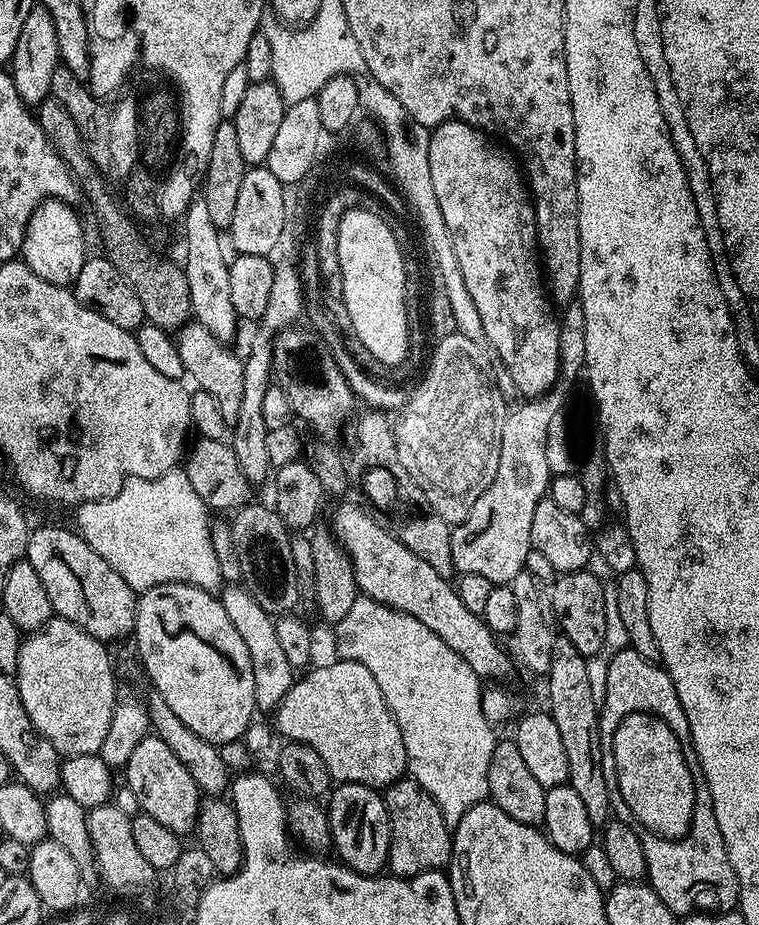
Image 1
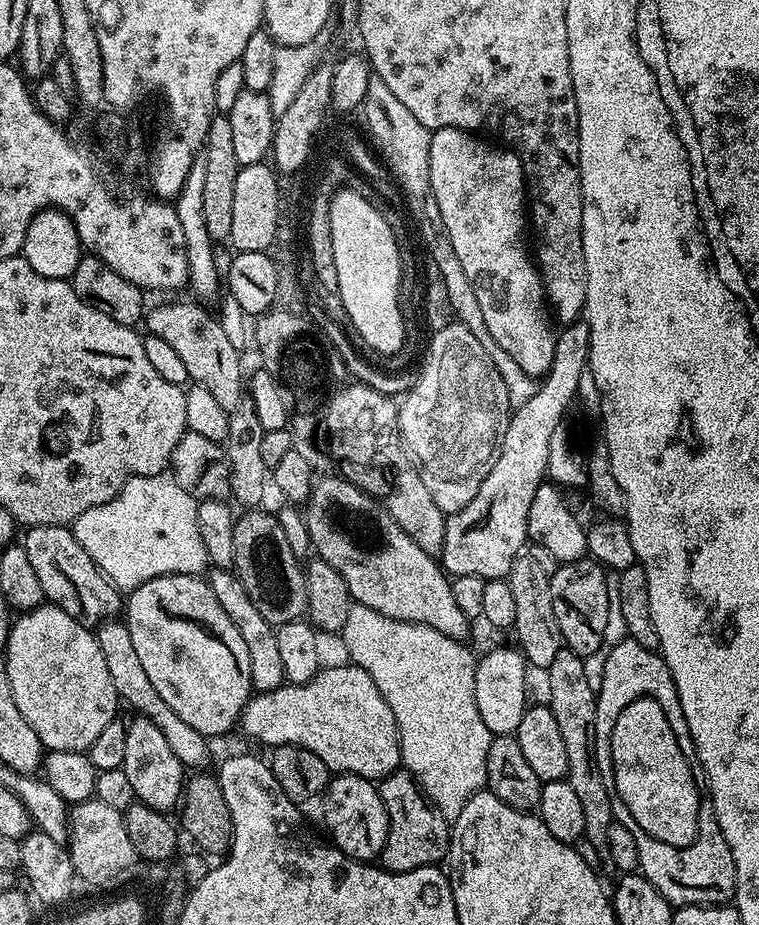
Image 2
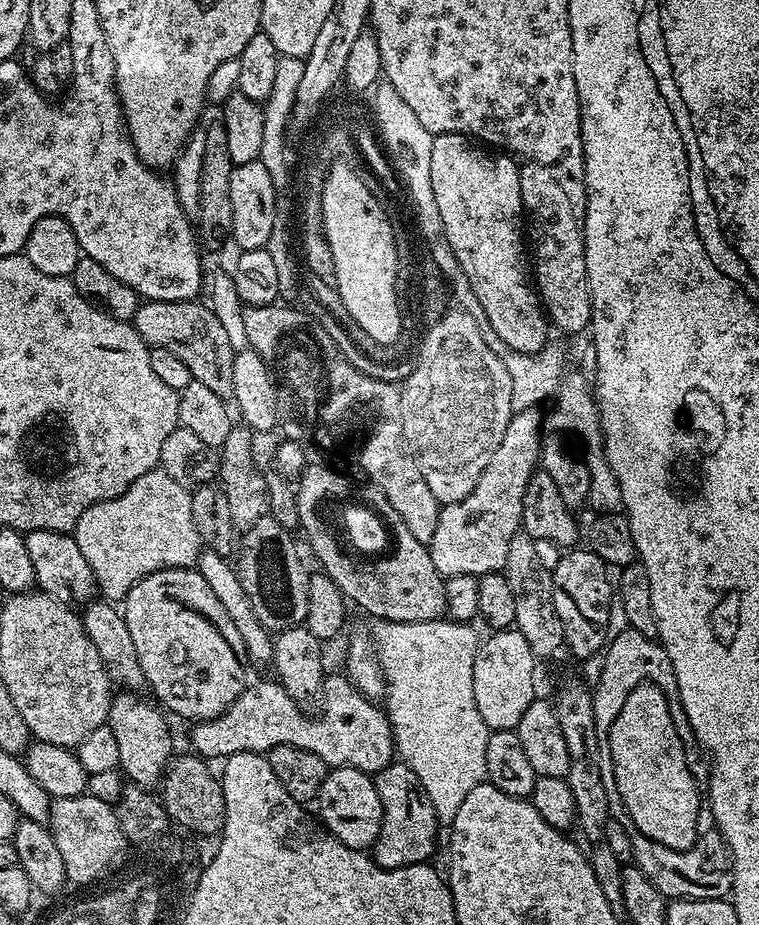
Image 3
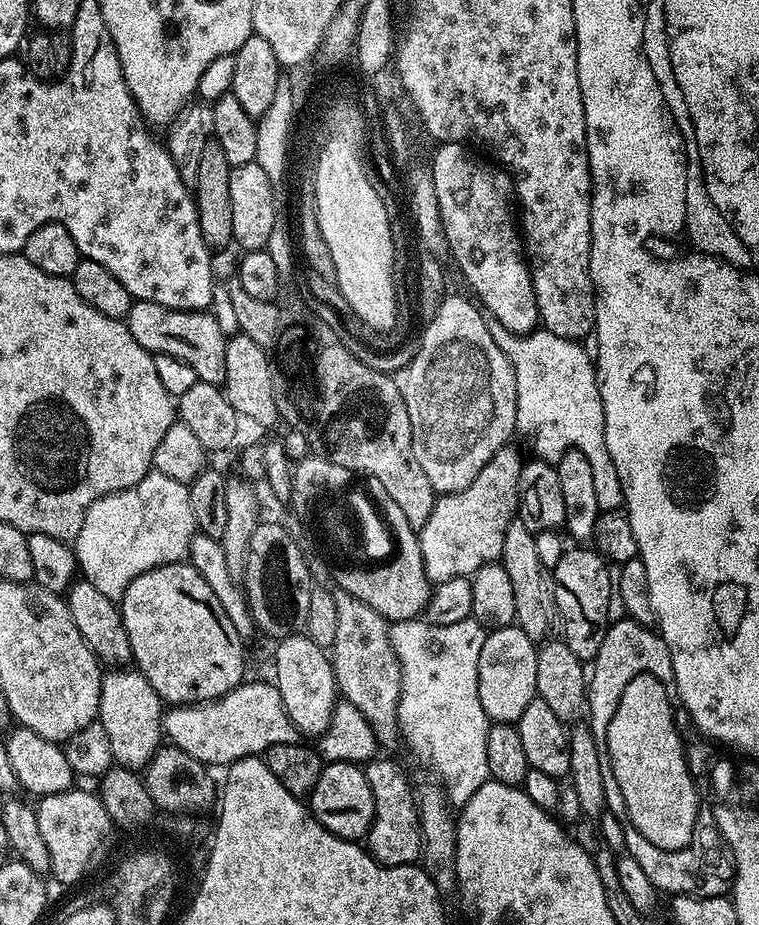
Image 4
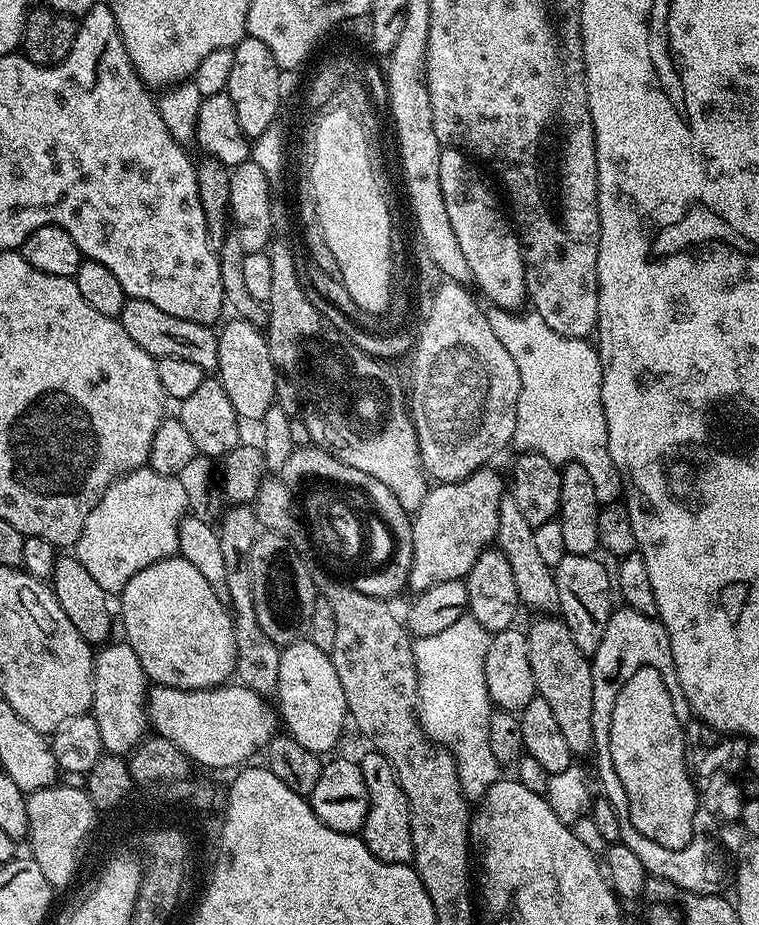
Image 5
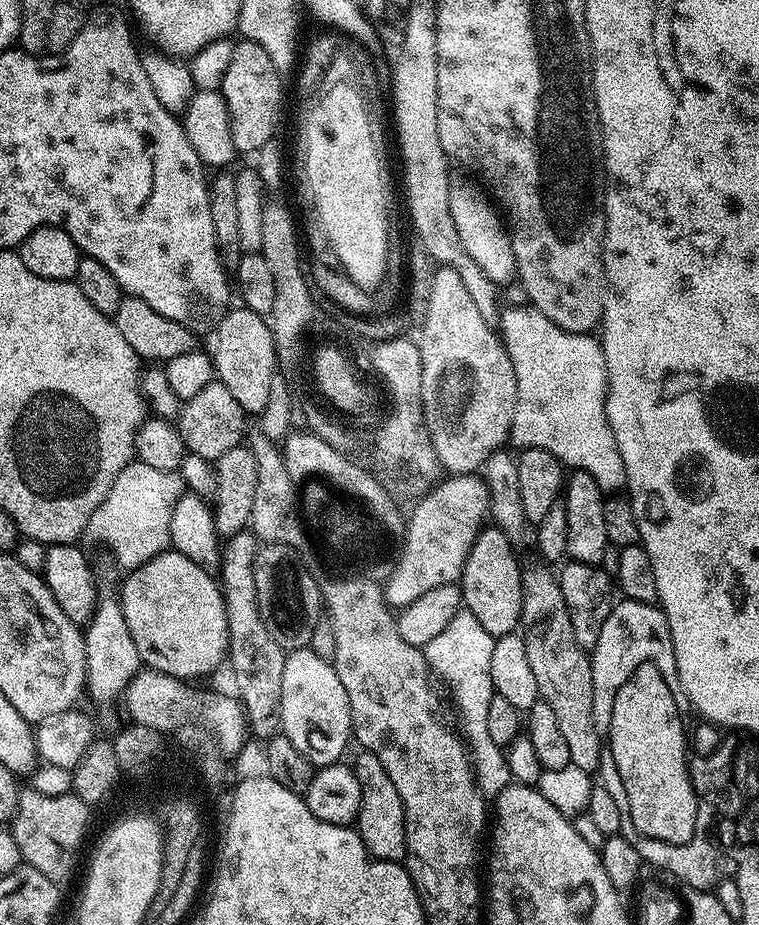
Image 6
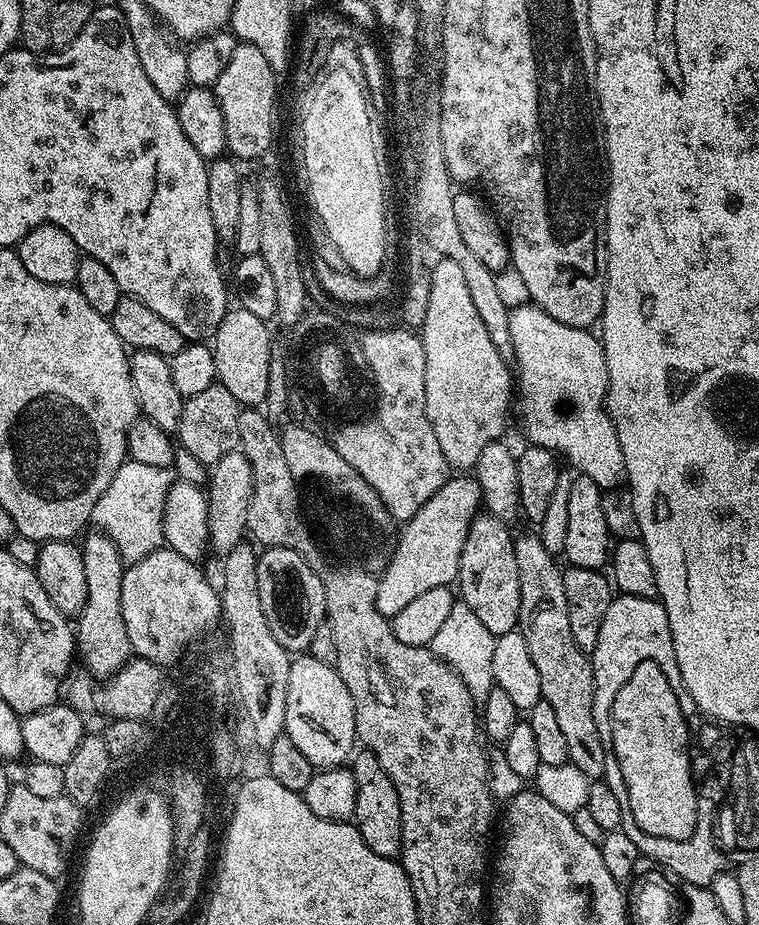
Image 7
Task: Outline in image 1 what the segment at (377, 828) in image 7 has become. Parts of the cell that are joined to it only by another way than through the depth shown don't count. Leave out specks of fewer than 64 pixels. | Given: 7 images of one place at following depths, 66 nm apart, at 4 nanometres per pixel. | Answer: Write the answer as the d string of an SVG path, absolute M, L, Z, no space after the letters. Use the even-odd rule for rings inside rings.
M411 778L394 782L383 789L382 795L392 827L387 871L394 876L417 876L447 869L452 860L453 829L444 820L438 802Z

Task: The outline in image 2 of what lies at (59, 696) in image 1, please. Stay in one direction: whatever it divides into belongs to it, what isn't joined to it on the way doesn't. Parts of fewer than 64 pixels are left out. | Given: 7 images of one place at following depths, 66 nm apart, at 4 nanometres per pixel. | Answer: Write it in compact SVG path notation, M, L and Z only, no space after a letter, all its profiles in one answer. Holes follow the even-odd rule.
M45 602L28 612L20 612L12 621L8 642L3 645L2 652L5 652L2 662L10 678L14 702L18 702L22 718L34 726L34 734L38 734L48 752L87 753L88 748L98 739L98 734L102 734L102 730L106 730L106 726L117 719L116 707L121 707L122 701L114 690L114 682L110 682L110 669L102 658L95 631L66 614L66 610L58 605Z

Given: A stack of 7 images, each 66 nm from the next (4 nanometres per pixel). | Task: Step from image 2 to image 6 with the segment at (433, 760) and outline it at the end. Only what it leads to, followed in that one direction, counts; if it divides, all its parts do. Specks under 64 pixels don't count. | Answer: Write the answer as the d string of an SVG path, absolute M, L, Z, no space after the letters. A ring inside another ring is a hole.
M462 610L454 614L450 626L446 626L442 634L437 634L422 649L428 659L431 675L437 681L444 680L453 702L456 703L456 716L460 719L458 732L470 757L474 783L480 795L485 798L495 798L503 788L513 783L505 749L495 744L490 738L490 730L486 730L486 717L494 695L490 658L493 657L496 639L497 637L486 634L486 630L478 623L478 618L474 618L474 614Z

